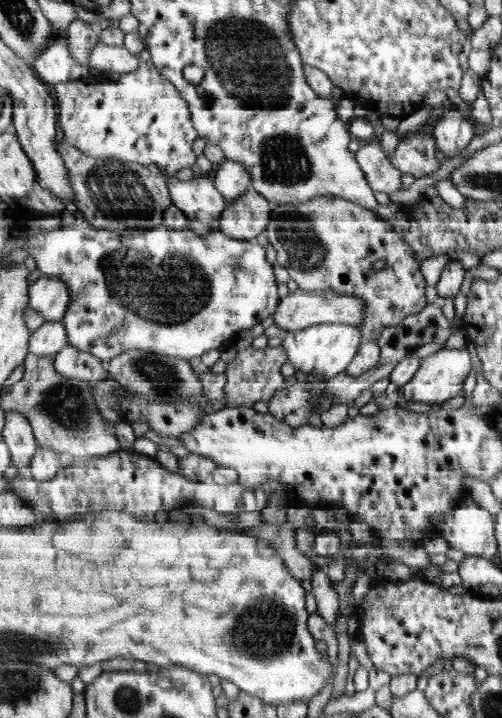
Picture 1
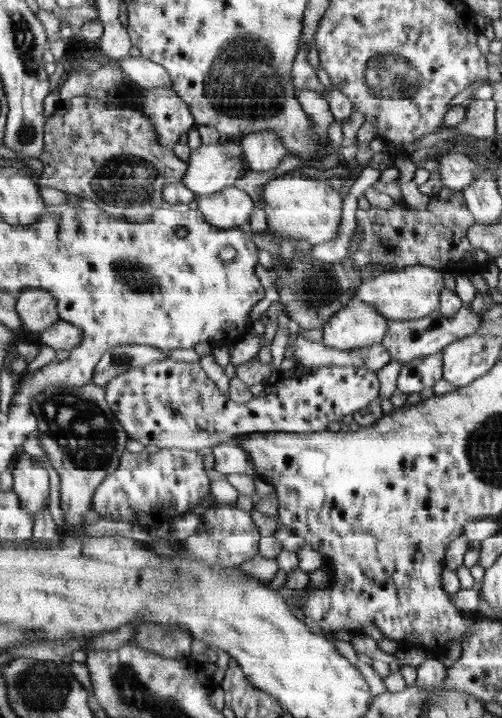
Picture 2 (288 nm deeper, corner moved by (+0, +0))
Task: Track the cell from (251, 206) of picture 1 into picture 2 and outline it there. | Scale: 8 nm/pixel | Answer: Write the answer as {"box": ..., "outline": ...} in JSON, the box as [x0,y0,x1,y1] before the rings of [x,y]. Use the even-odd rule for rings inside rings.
{"box":[195,186,255,230],"outline":[[[233,186],[209,198],[197,198],[195,206],[203,212],[207,222],[221,230],[235,230],[243,224],[249,224],[255,210],[253,198]]]}

